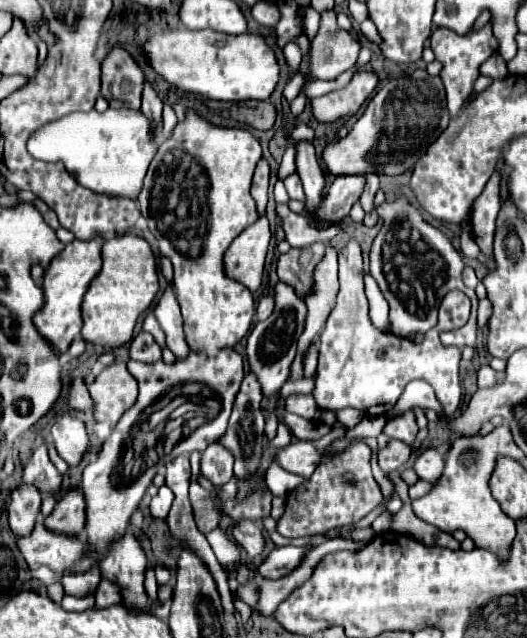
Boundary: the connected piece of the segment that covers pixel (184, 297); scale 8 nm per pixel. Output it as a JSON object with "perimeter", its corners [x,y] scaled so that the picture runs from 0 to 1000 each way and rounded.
{"perimeter":[[[355,174],[355,187],[336,193],[324,215],[306,224],[294,240],[271,296],[264,303],[268,337],[275,337],[283,362],[294,368],[302,381],[302,393],[317,400],[328,412],[332,425],[332,453],[336,469],[347,491],[351,528],[362,547],[412,553],[419,544],[442,544],[480,509],[484,472],[480,459],[442,437],[431,434],[423,422],[423,400],[438,378],[476,350],[491,343],[491,331],[484,328],[484,315],[472,306],[476,277],[488,252],[495,249],[491,221],[461,202],[427,202],[408,199],[385,187],[378,187],[366,174]]]}

